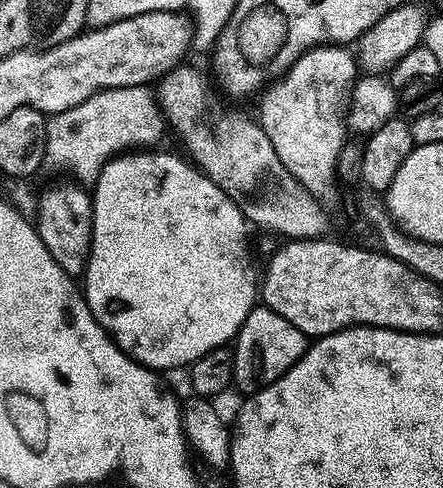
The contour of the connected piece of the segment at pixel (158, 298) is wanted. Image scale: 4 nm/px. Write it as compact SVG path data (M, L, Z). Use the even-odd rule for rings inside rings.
M150 149L145 153L123 153L115 155L104 165L98 178L92 184L94 201L94 224L90 238L90 259L86 262L84 294L86 304L92 309L96 321L109 333L116 346L126 355L130 355L137 363L143 363L159 373L167 373L173 367L189 368L191 364L212 353L218 348L225 348L237 336L244 325L248 313L256 306L260 295L260 275L254 272L254 263L250 260L250 243L246 240L248 224L242 210L235 205L203 171L199 171L193 163L181 154L165 155L162 149Z

